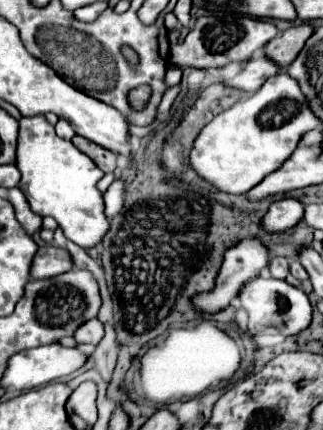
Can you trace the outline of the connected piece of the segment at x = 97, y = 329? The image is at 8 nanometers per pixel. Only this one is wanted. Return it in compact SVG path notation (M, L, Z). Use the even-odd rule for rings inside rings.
M89 319L89 321L85 321L83 325L77 327L73 337L75 337L77 343L93 343L93 345L97 345L101 341L101 337L103 337L103 323L97 321L97 319Z

